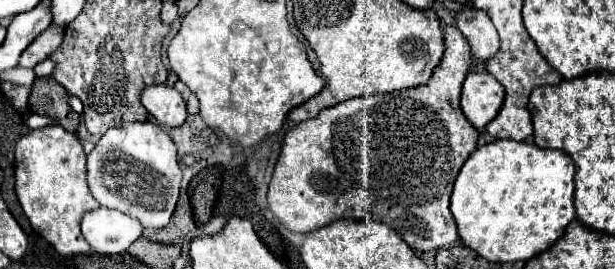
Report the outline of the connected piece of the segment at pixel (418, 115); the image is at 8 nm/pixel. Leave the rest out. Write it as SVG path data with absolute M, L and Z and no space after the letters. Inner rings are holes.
M453 25L445 27L445 53L431 79L413 89L401 89L389 95L369 95L337 103L317 117L295 125L281 145L279 159L267 191L267 203L273 215L293 233L309 233L337 219L377 219L395 229L417 253L437 251L457 241L457 227L449 211L453 183L463 161L477 147L477 131L465 119L459 107L461 85L471 65L467 39Z

